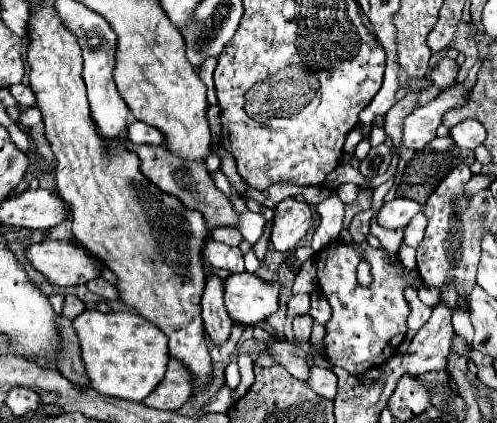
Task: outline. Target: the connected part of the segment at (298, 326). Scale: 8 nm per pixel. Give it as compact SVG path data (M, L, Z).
M309 314L297 316L297 318L293 320L293 332L295 332L297 342L307 342L307 340L309 340L311 326L313 326L313 318L311 318Z

